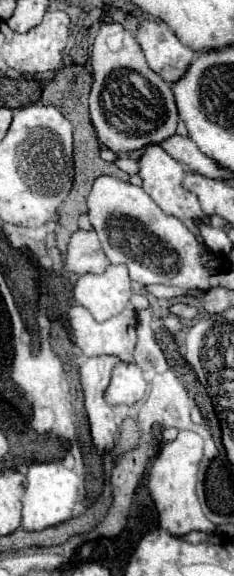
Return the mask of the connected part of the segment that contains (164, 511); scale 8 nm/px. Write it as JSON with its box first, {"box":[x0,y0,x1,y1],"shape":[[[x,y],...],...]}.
{"box":[148,431,216,537],"shape":[[[180,431],[172,443],[166,443],[150,467],[148,475],[148,491],[158,509],[160,527],[166,529],[174,537],[184,537],[190,531],[214,533],[216,527],[202,515],[202,503],[196,497],[196,473],[200,461],[204,459],[205,440],[195,431]]]}

